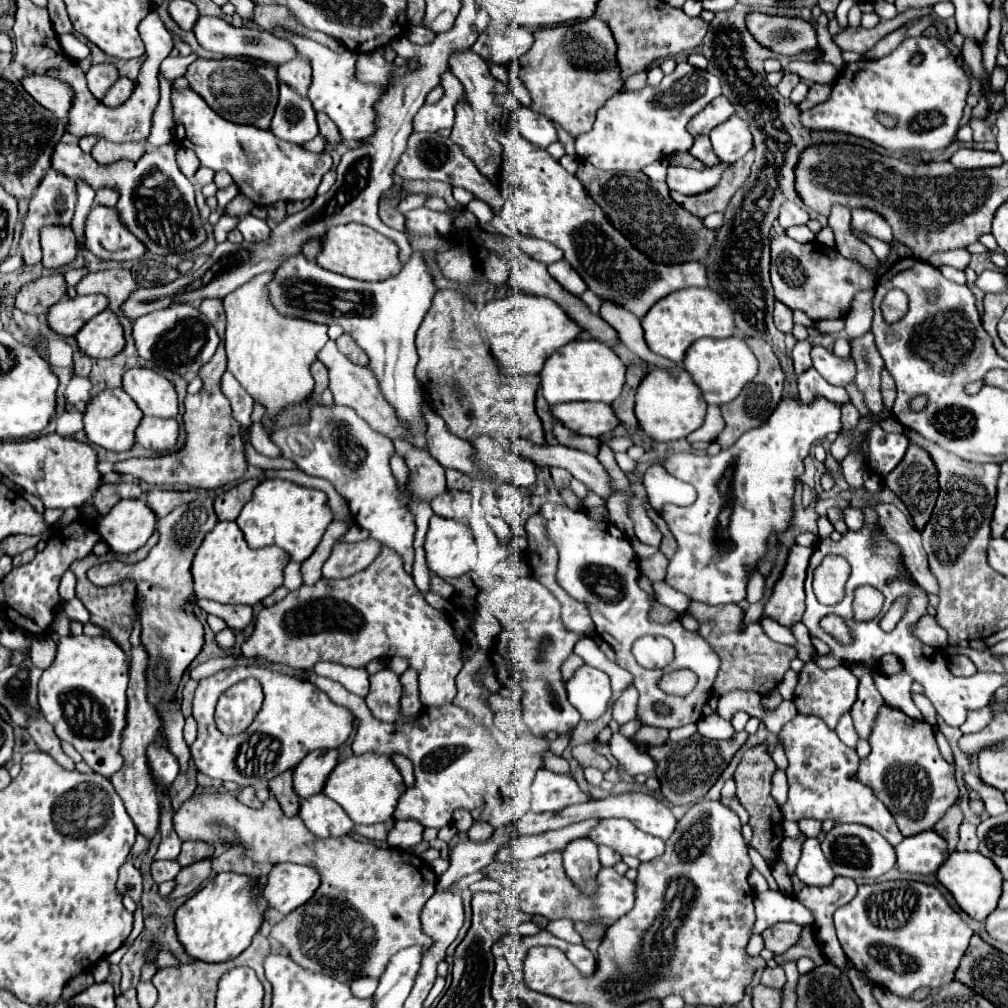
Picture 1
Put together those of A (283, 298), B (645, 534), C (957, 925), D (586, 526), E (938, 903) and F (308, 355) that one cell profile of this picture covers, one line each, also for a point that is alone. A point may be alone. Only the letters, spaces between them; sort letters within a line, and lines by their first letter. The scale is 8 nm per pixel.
A
B
C E
D
F

